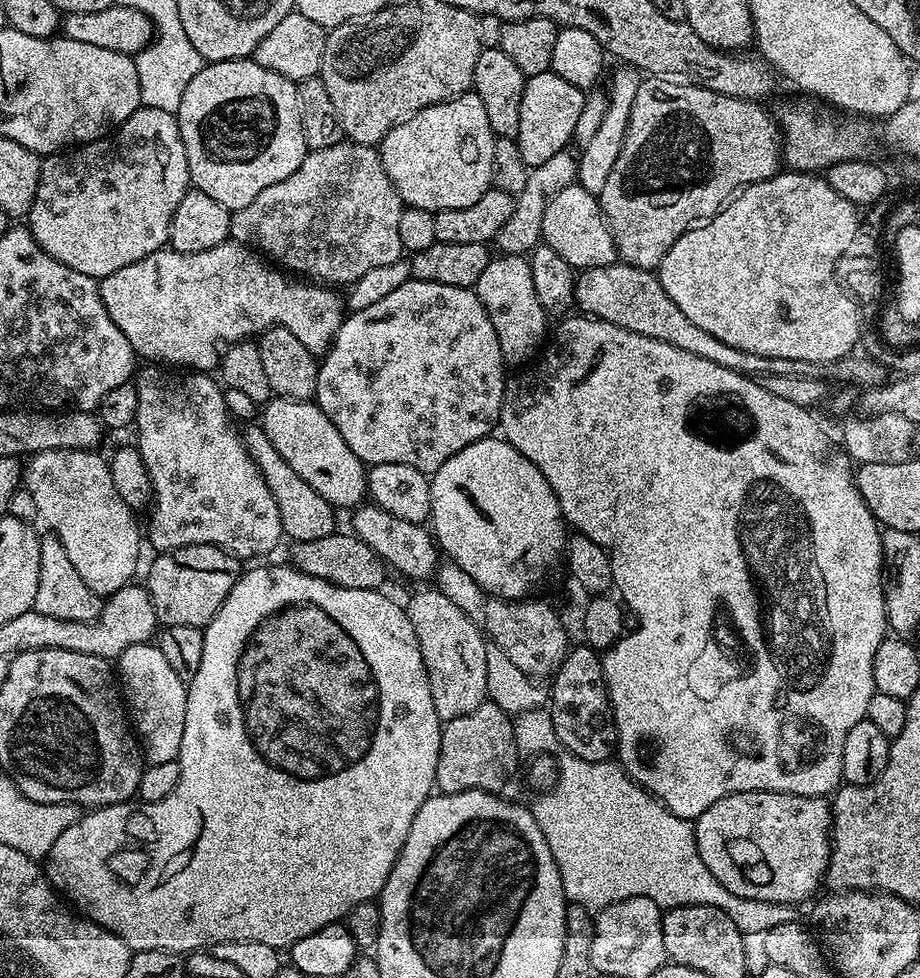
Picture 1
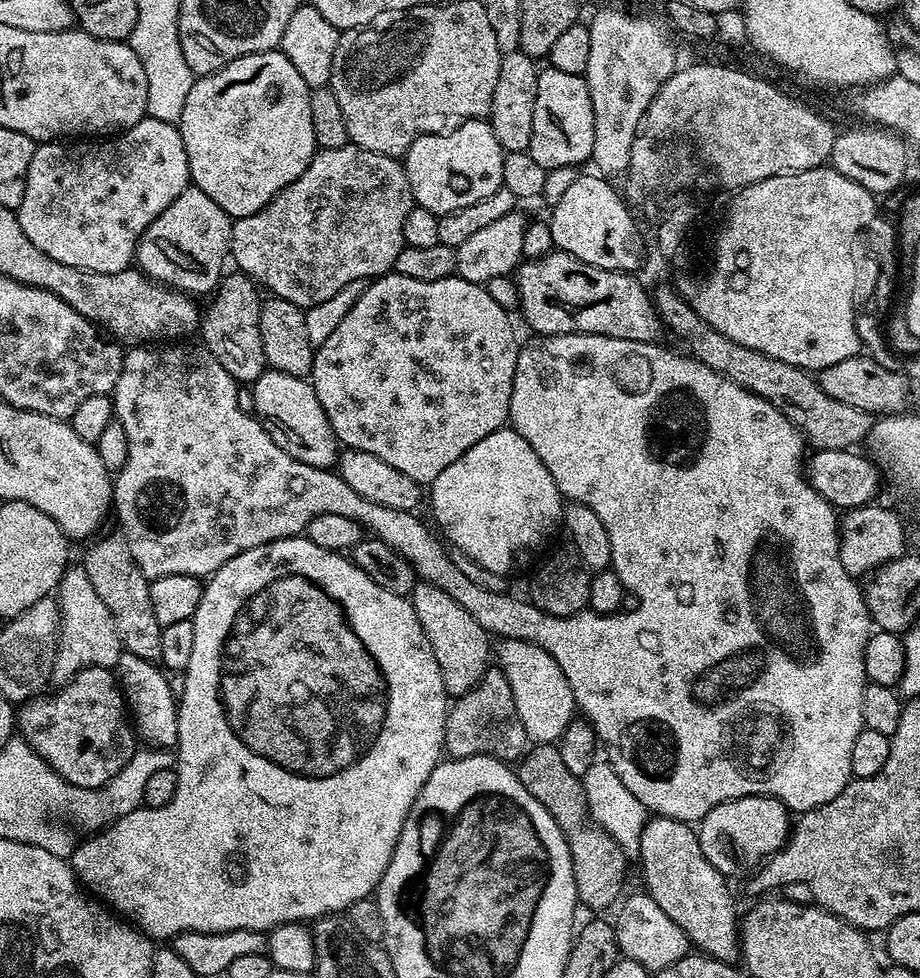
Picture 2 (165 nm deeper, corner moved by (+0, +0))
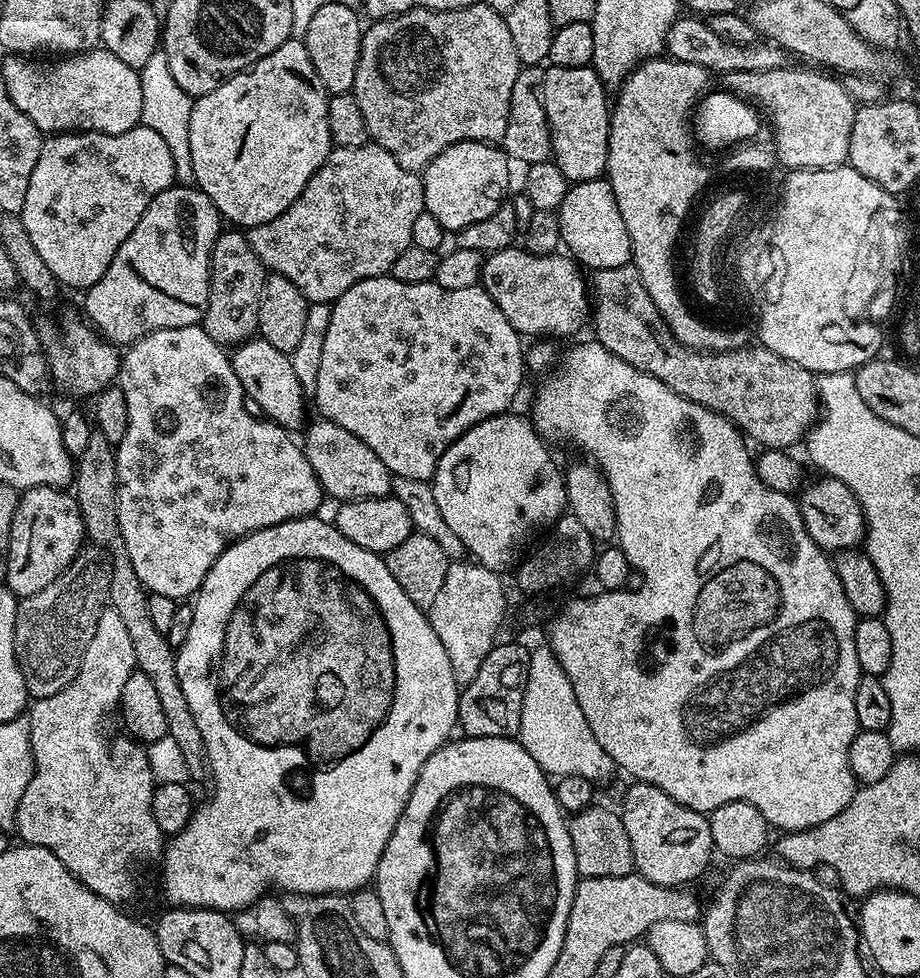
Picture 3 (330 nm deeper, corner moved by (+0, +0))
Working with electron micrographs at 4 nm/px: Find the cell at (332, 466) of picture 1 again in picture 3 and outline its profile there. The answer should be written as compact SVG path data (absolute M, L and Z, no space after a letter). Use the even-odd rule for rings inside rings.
M253 338L239 345L231 353L230 359L234 366L234 374L238 374L238 382L242 386L244 395L254 398L258 406L262 406L267 419L280 428L289 430L305 427L304 399L306 399L306 393L302 382L298 382L298 377L294 374L292 357L289 353L274 350L270 342Z

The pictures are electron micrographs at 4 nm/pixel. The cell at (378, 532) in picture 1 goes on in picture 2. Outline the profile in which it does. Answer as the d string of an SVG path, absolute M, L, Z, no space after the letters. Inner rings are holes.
M575 332L565 336L536 336L529 344L521 343L518 362L514 366L514 390L510 394L508 424L518 434L522 434L530 446L534 446L534 454L538 454L538 458L542 458L542 466L550 470L550 478L554 478L554 486L558 486L561 497L568 502L590 506L590 510L602 518L602 526L606 526L606 534L610 534L611 571L618 574L628 592L638 594L640 599L638 610L634 613L618 611L611 616L600 616L585 610L573 616L551 616L537 608L535 603L528 601L527 604L516 596L474 586L474 582L470 582L470 578L466 578L466 574L462 574L462 570L458 570L452 561L445 541L435 531L430 532L416 517L415 511L390 510L390 506L366 502L362 494L354 494L354 490L342 482L339 471L306 466L306 462L290 458L290 454L286 454L286 450L282 450L278 442L270 438L255 415L243 413L238 408L237 382L230 374L226 374L222 362L218 362L218 358L214 358L208 348L199 343L188 343L192 342L129 347L124 354L122 374L118 374L116 389L110 393L112 403L116 405L115 419L122 430L126 430L126 442L130 442L126 466L115 473L112 485L114 516L120 519L118 528L130 546L130 554L134 554L134 562L138 562L138 566L149 577L186 574L207 578L226 566L230 558L254 546L301 535L318 514L343 514L346 518L354 518L354 522L358 522L365 533L386 542L390 550L402 554L402 558L410 562L423 583L438 586L438 590L446 590L446 594L450 594L485 632L496 638L528 640L542 646L542 650L546 650L550 658L558 662L562 674L566 674L566 682L570 682L577 709L583 719L592 725L603 751L604 748L608 751L607 763L612 765L618 778L622 778L622 786L626 786L626 790L630 790L630 794L634 794L634 798L638 798L638 802L642 802L649 813L685 822L699 822L722 802L743 796L773 796L793 813L803 814L830 802L830 798L838 798L848 781L853 779L850 754L854 751L858 734L865 728L862 694L868 675L864 669L864 651L874 625L857 577L851 576L840 561L837 509L811 485L805 475L804 435L775 406L758 394L738 386L725 376L719 376L710 370L710 366L693 360L687 354L659 348L661 345L656 342L647 344Z

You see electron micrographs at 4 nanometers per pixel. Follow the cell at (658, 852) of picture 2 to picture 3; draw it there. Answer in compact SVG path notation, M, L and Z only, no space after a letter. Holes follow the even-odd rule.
M632 782L629 785L622 817L630 838L635 871L655 884L691 885L688 883L698 879L714 857L708 816L690 810L690 806L682 806L682 802L674 802L670 794L653 784Z

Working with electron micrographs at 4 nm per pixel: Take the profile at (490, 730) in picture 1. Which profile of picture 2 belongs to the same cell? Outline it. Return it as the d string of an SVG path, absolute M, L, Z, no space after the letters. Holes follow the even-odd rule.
M489 666L469 692L451 701L444 727L444 752L449 757L461 760L471 756L492 756L496 760L516 762L524 756L529 744L503 668Z

